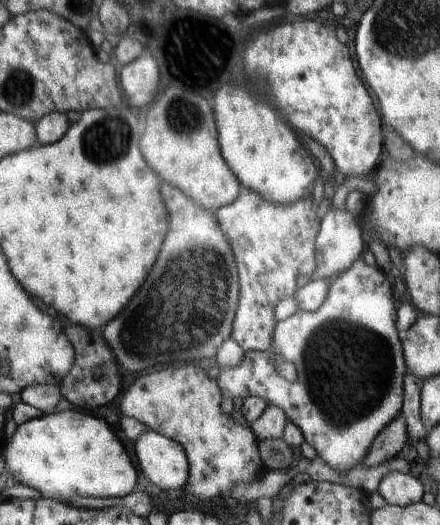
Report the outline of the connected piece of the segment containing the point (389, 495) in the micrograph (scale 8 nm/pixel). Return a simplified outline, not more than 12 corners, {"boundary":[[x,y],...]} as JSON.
{"boundary":[[388,471],[378,484],[386,502],[422,501],[416,474]]}

